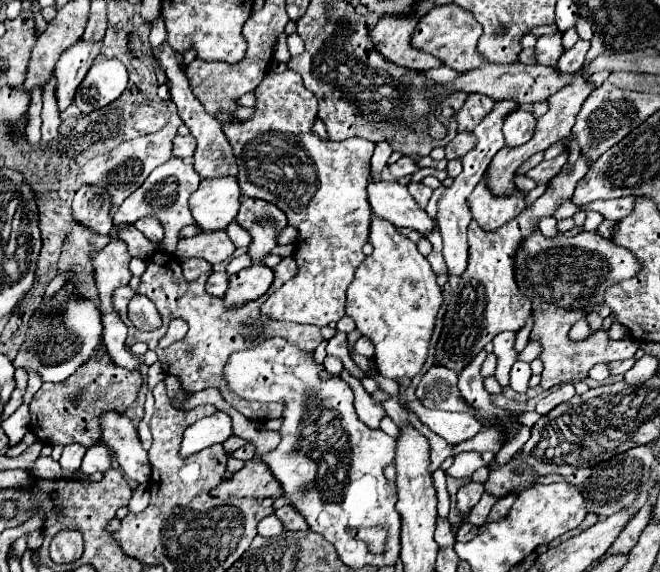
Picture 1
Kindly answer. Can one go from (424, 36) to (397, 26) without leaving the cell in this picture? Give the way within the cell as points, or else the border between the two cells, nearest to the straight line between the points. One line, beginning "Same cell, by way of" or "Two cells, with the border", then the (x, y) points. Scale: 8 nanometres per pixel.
Two cells, with the border (422, 15), (422, 19), (419, 21), (416, 30), (414, 30), (410, 44), (413, 44), (414, 48), (420, 49), (427, 55), (432, 55)

